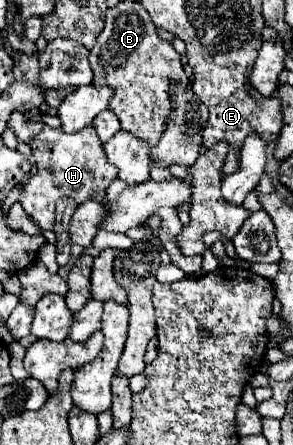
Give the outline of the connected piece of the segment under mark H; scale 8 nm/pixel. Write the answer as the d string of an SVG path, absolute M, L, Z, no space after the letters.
M89 125L81 131L71 135L63 133L61 127L43 127L39 135L29 143L33 149L37 175L23 185L19 203L23 205L25 213L35 219L35 223L43 229L53 229L55 223L55 203L61 197L71 197L75 203L83 201L97 201L103 203L103 193L107 185L115 179L113 165L107 165L107 157L103 157L103 145L95 137L95 129Z

